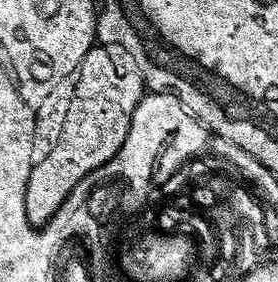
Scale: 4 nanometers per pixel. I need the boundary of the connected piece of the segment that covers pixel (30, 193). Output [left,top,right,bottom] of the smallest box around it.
[25,43,145,226]

